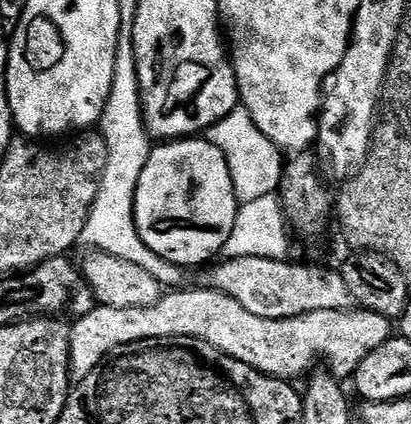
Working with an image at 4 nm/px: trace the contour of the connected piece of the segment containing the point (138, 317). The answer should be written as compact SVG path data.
M197 288L167 292L148 307L98 305L88 311L88 315L77 318L68 338L71 378L86 377L111 355L140 341L195 337L197 341L208 343L224 355L270 377L295 379L313 363L314 357L323 357L330 364L329 372L339 379L345 379L357 371L358 364L369 353L376 351L376 347L380 347L392 335L391 318L361 307L353 311L314 310L298 317L264 319L249 314L236 299L220 290Z

